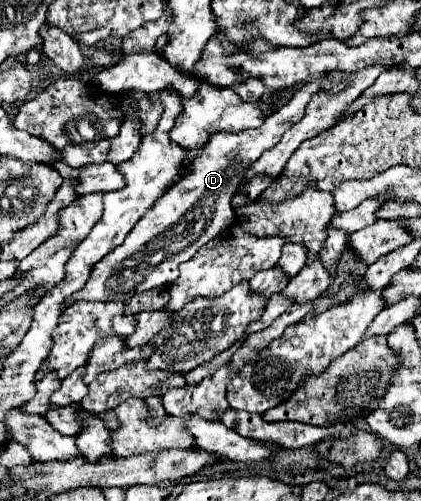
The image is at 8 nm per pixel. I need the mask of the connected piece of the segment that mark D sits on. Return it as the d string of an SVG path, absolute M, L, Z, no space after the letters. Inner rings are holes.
M323 76L319 80L306 82L295 91L292 97L267 118L267 125L242 133L222 133L214 135L206 147L198 149L198 159L190 167L190 175L184 175L174 187L170 187L156 203L142 215L136 227L130 231L126 241L102 257L90 273L86 285L66 299L64 307L70 307L74 301L92 299L92 301L128 301L138 293L144 293L152 287L170 285L178 279L178 265L192 259L194 253L222 233L234 217L232 197L236 195L238 183L242 181L242 171L250 167L264 151L272 149L282 135L298 123L304 116L311 97L318 91L340 93L344 85Z

